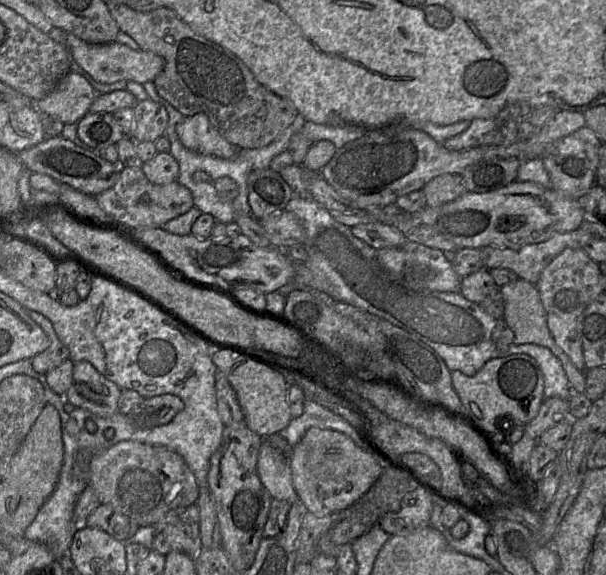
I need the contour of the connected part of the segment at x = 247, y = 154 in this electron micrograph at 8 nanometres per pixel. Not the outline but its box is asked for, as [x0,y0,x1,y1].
[162,103,305,224]

